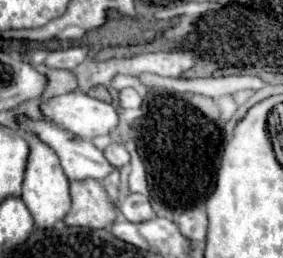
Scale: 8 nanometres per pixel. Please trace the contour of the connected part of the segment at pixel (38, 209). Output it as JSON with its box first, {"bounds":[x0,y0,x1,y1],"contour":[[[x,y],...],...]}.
{"bounds":[22,134,70,228],"contour":[[[28,134],[28,160],[24,170],[24,182],[22,182],[22,200],[28,206],[28,210],[34,216],[34,222],[38,228],[52,228],[58,220],[62,220],[68,214],[70,208],[70,196],[68,196],[68,178],[60,166],[60,160],[56,152],[42,142],[36,134]]]}

